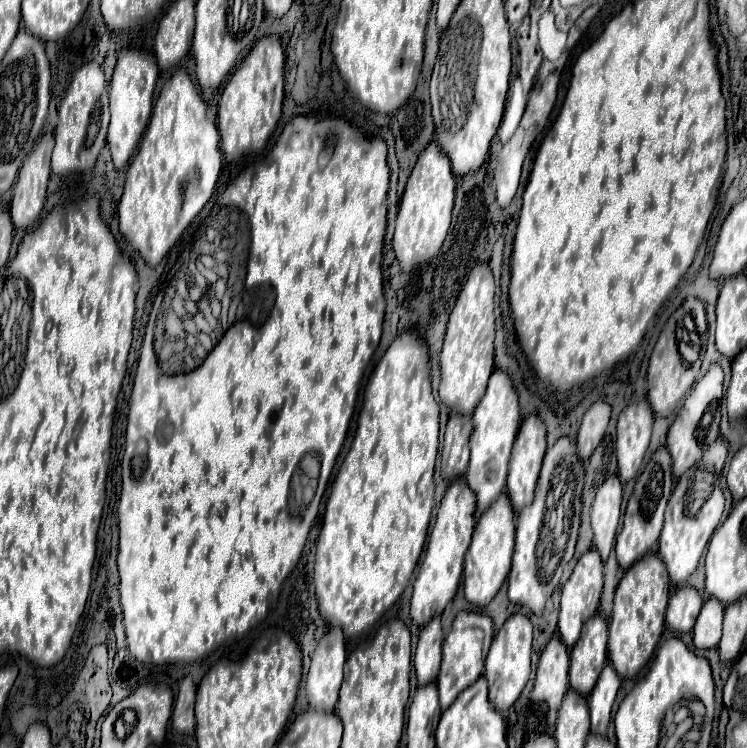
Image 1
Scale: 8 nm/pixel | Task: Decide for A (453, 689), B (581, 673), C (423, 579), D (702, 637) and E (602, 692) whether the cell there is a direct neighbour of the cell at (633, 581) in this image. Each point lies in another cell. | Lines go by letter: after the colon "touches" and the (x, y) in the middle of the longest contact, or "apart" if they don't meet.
A: apart
B: touches (607, 640)
C: apart
D: apart
E: touches (615, 670)

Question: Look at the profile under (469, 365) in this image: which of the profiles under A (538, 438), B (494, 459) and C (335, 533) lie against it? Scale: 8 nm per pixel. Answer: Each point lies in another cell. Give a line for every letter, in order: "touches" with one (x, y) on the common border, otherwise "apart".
A: apart
B: touches (485, 390)
C: touches (437, 399)

